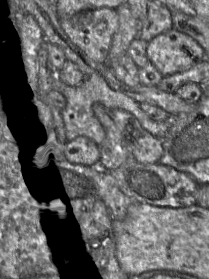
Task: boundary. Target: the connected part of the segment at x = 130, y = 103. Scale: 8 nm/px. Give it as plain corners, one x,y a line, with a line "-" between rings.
93,73
86,76
83,82
78,86
68,86
56,79
55,89
58,90
66,99
66,105
62,110
58,110
60,134
62,143
64,140
70,140
73,137
84,136
95,142
98,146
105,139
105,130
93,112
95,103
102,104
106,109
121,109
132,114
141,124
141,126
153,136
162,139
168,132
170,122
154,121
150,119
140,108
140,103
128,97
122,92
112,90
104,77
100,73

